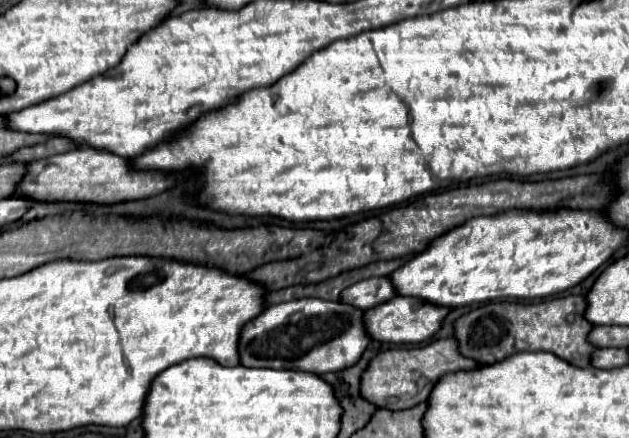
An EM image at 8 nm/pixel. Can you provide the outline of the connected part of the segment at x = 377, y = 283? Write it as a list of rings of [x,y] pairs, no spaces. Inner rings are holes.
[[[388,276],[356,282],[354,286],[346,288],[342,292],[344,302],[350,302],[352,306],[358,306],[362,310],[376,308],[376,306],[392,300],[392,296],[398,296],[398,294],[396,294],[396,288]]]

